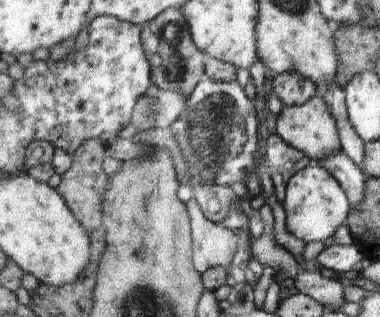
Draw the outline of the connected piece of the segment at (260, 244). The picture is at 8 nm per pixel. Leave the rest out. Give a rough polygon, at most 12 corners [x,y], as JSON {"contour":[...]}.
{"contour":[[257,204],[265,224],[250,241],[250,251],[261,266],[278,269],[295,280],[296,258],[274,237],[271,207]]}

